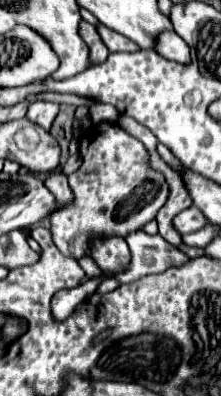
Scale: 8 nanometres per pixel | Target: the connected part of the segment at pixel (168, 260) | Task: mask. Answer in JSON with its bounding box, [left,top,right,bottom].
[114,230,190,284]

